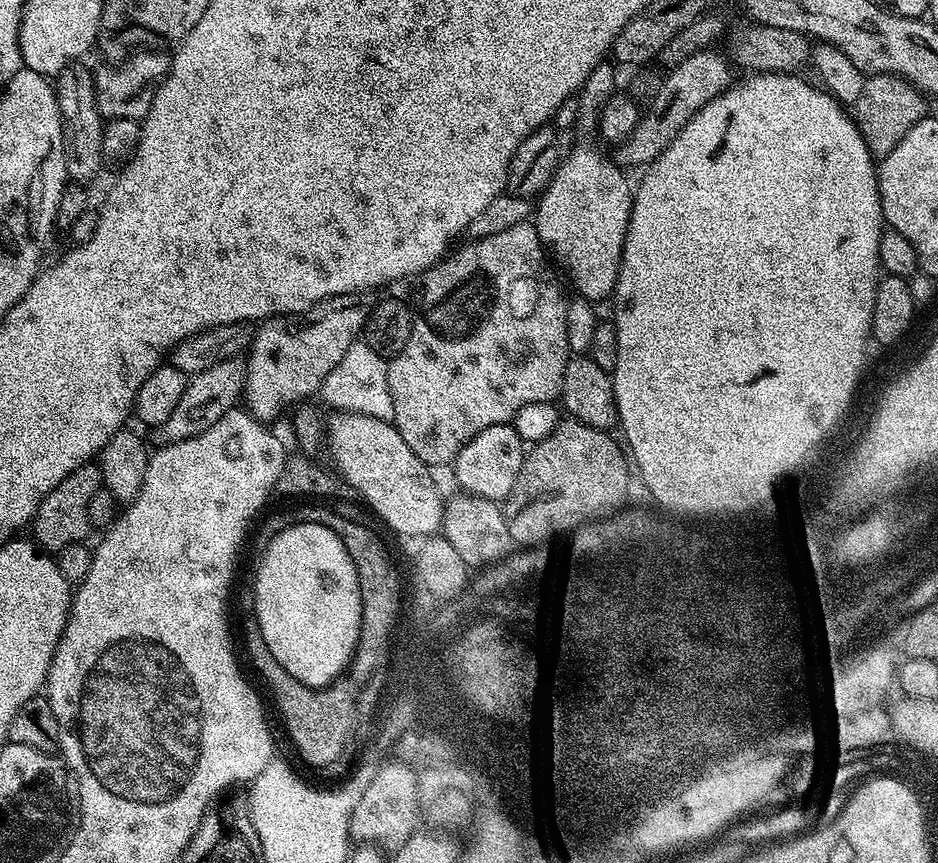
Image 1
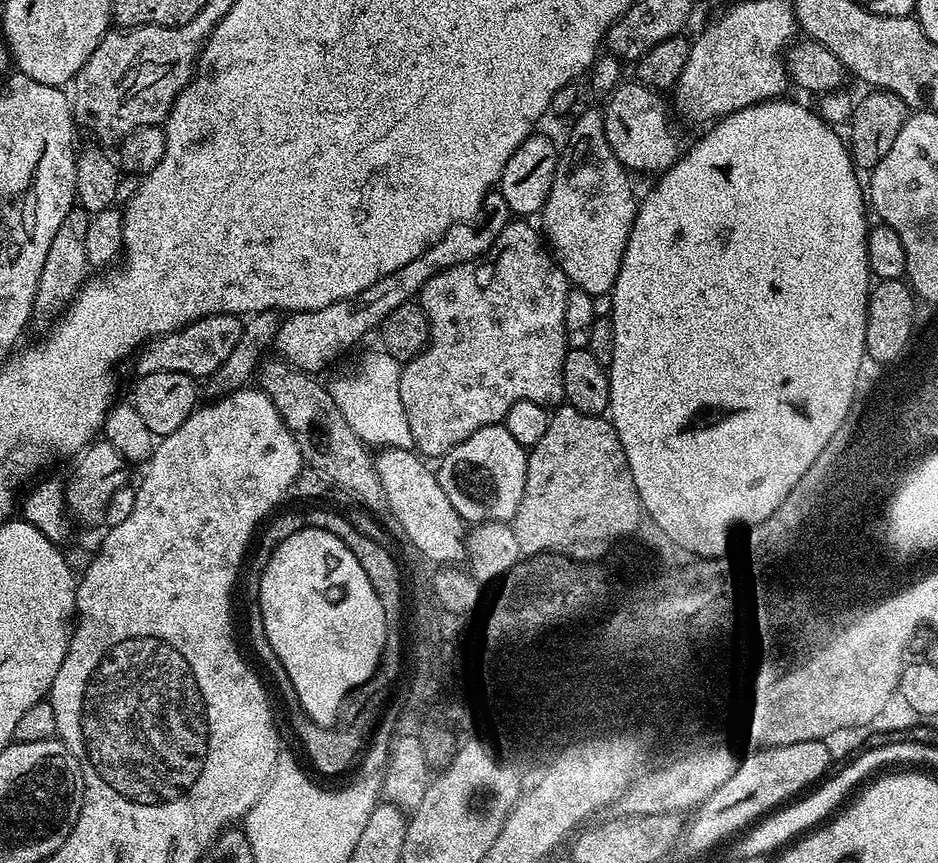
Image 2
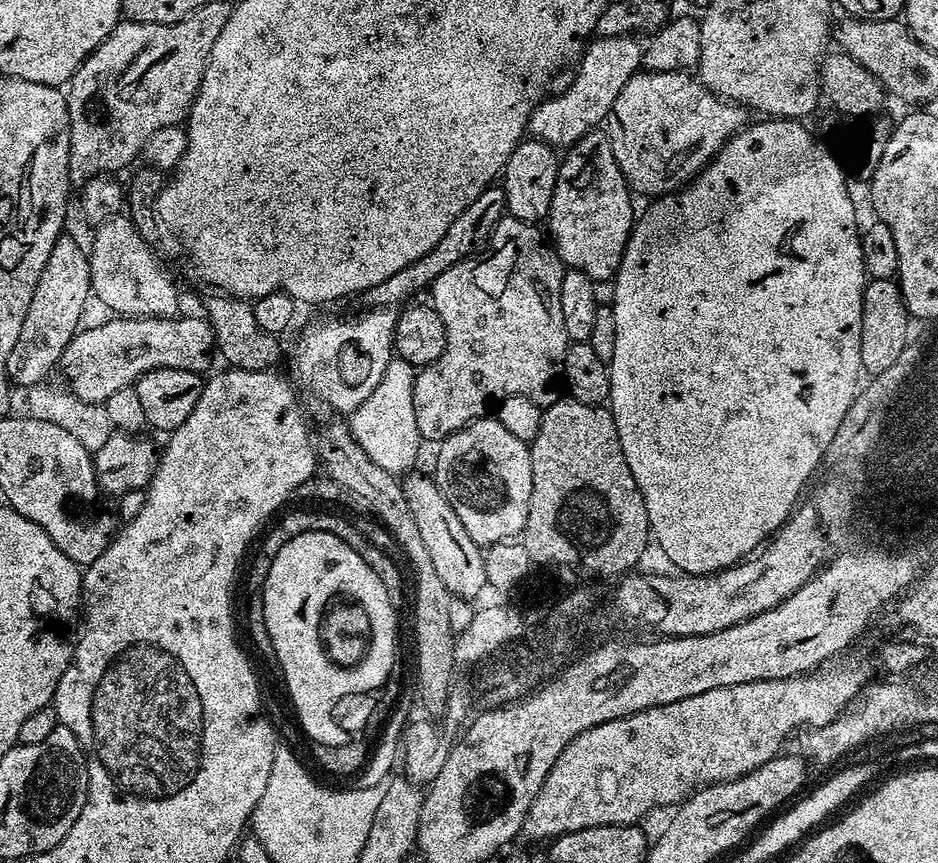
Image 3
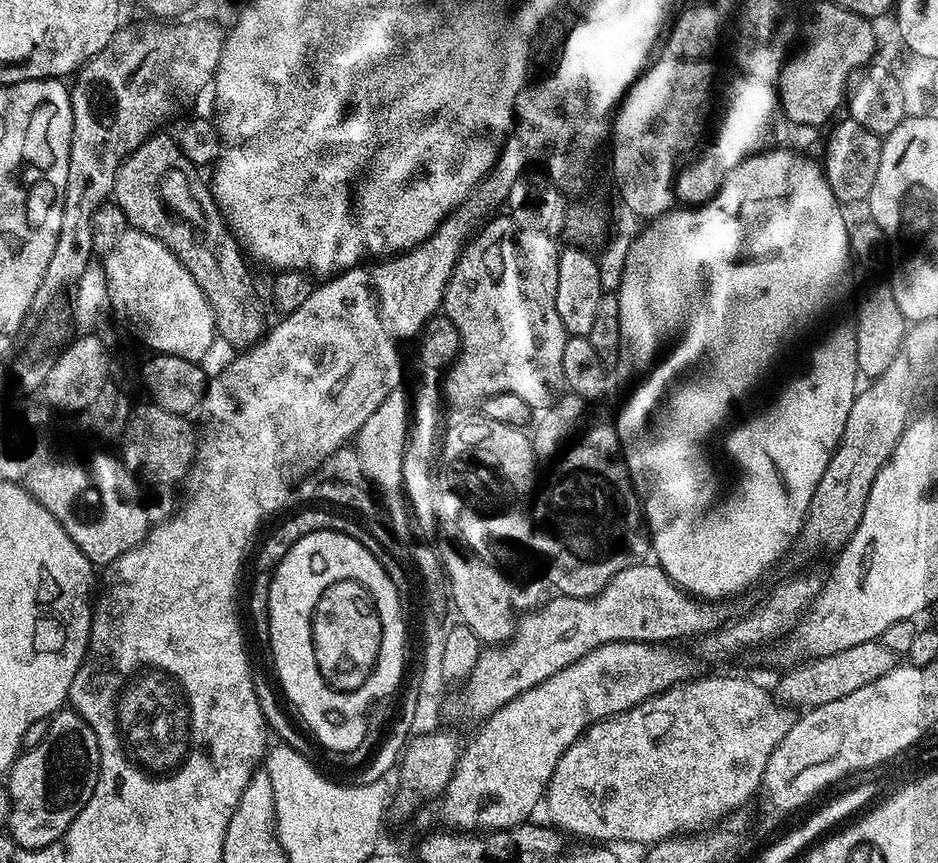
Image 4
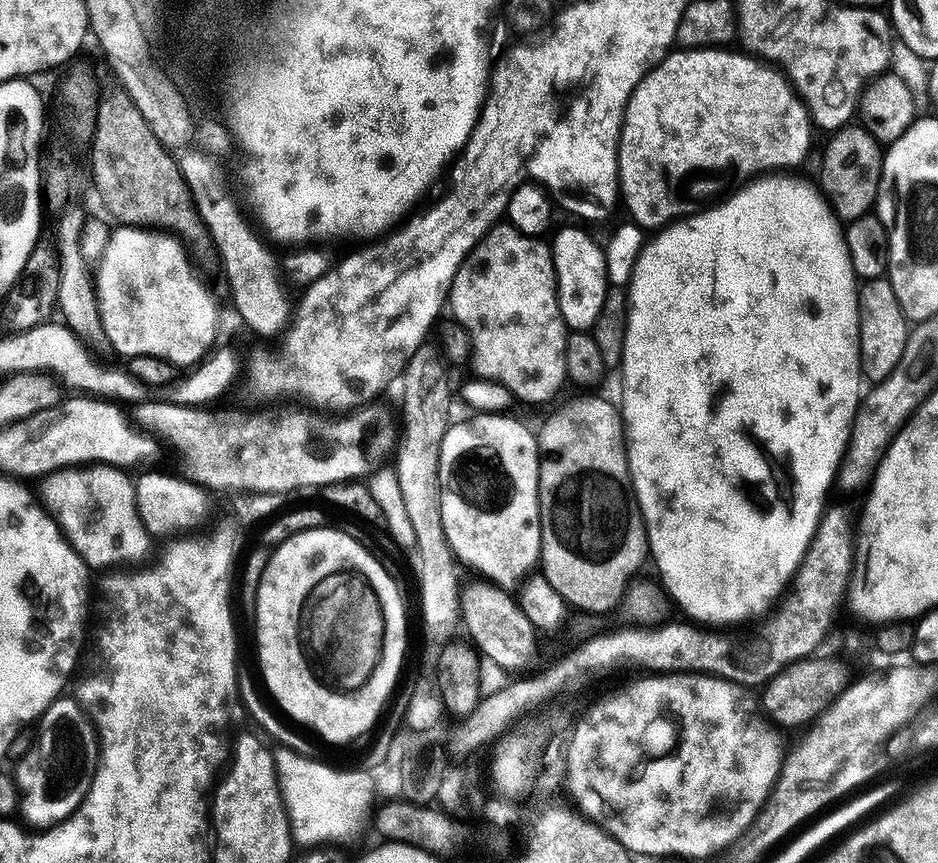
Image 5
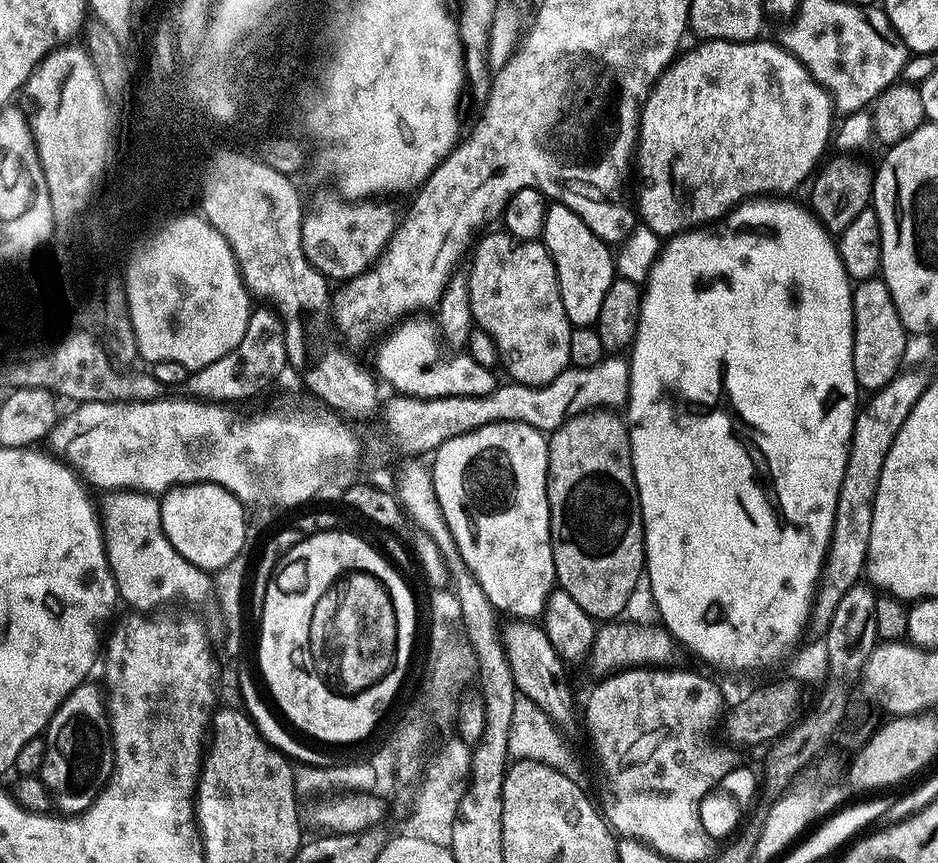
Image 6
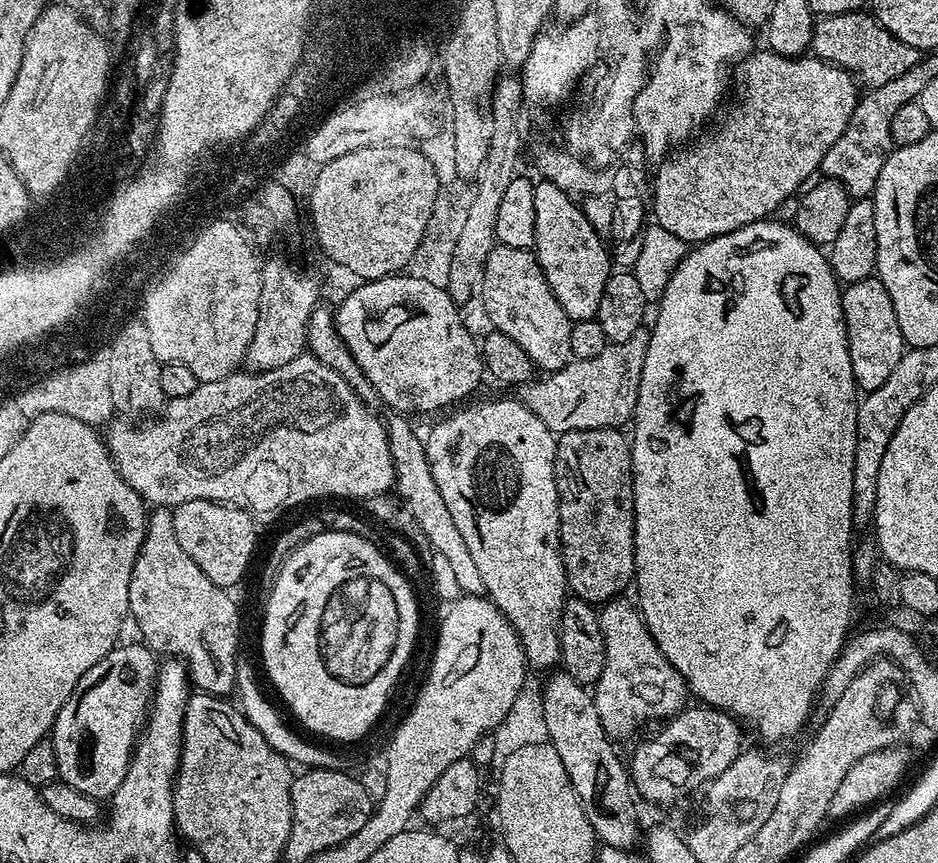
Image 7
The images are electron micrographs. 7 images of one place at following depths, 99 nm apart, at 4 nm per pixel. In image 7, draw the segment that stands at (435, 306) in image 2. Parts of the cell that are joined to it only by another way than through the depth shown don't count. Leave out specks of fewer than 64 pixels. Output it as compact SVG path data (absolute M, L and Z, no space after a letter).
M497 243L486 258L484 280L478 287L478 296L484 299L484 312L492 323L491 327L518 342L541 373L562 370L574 359L570 350L570 330L574 321L568 317L566 310L562 310L562 306L558 306L558 298L554 298L542 274L542 266L536 260L535 251Z

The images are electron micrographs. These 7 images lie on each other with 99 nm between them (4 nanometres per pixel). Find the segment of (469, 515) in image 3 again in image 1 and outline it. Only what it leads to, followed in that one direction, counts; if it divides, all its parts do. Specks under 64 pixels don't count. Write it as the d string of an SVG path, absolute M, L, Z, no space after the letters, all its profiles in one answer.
M511 423L486 426L482 434L466 442L450 471L456 475L457 482L464 487L461 489L467 495L503 502L507 500L510 490L514 490L514 482L518 479L518 470L522 470L525 455L526 445Z

